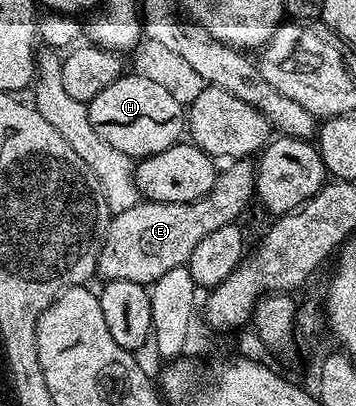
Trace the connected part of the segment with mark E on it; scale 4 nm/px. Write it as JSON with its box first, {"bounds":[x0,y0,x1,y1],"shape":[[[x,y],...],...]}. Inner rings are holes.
{"bounds":[98,160,256,284],"shape":[[[235,160],[230,163],[227,171],[216,177],[213,188],[204,198],[198,198],[192,202],[153,202],[140,200],[135,206],[114,215],[107,229],[107,235],[101,248],[99,257],[98,277],[107,282],[113,280],[133,280],[144,284],[153,284],[165,272],[169,272],[178,266],[187,266],[193,256],[193,248],[209,236],[209,232],[217,232],[217,228],[238,223],[239,217],[247,210],[247,205],[253,202],[255,192],[255,168],[256,163],[251,160]]]}

